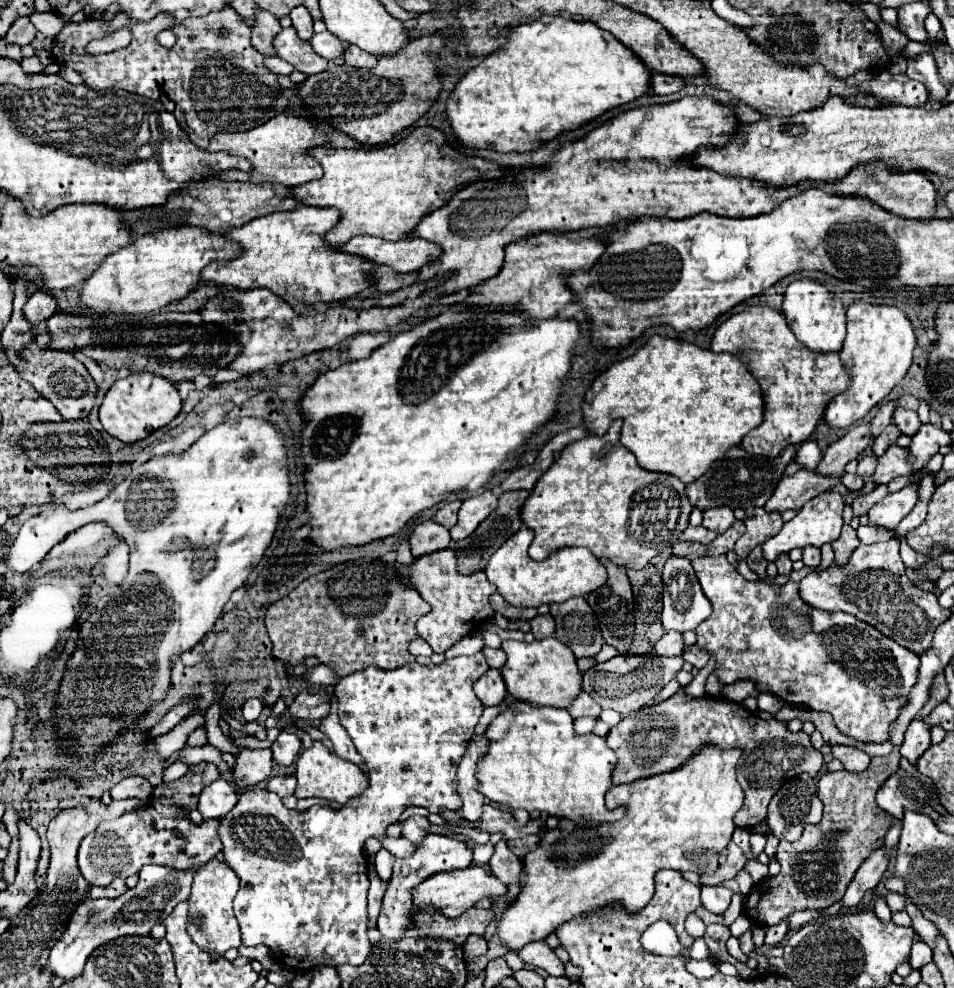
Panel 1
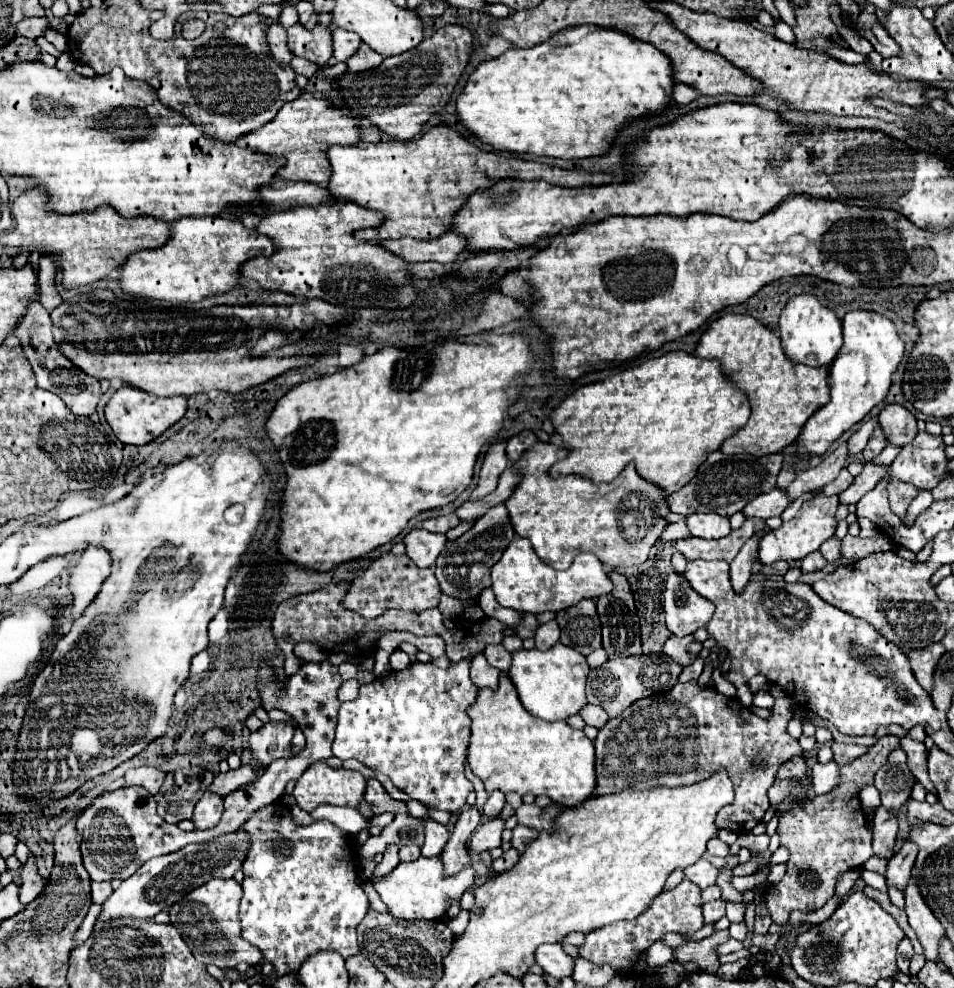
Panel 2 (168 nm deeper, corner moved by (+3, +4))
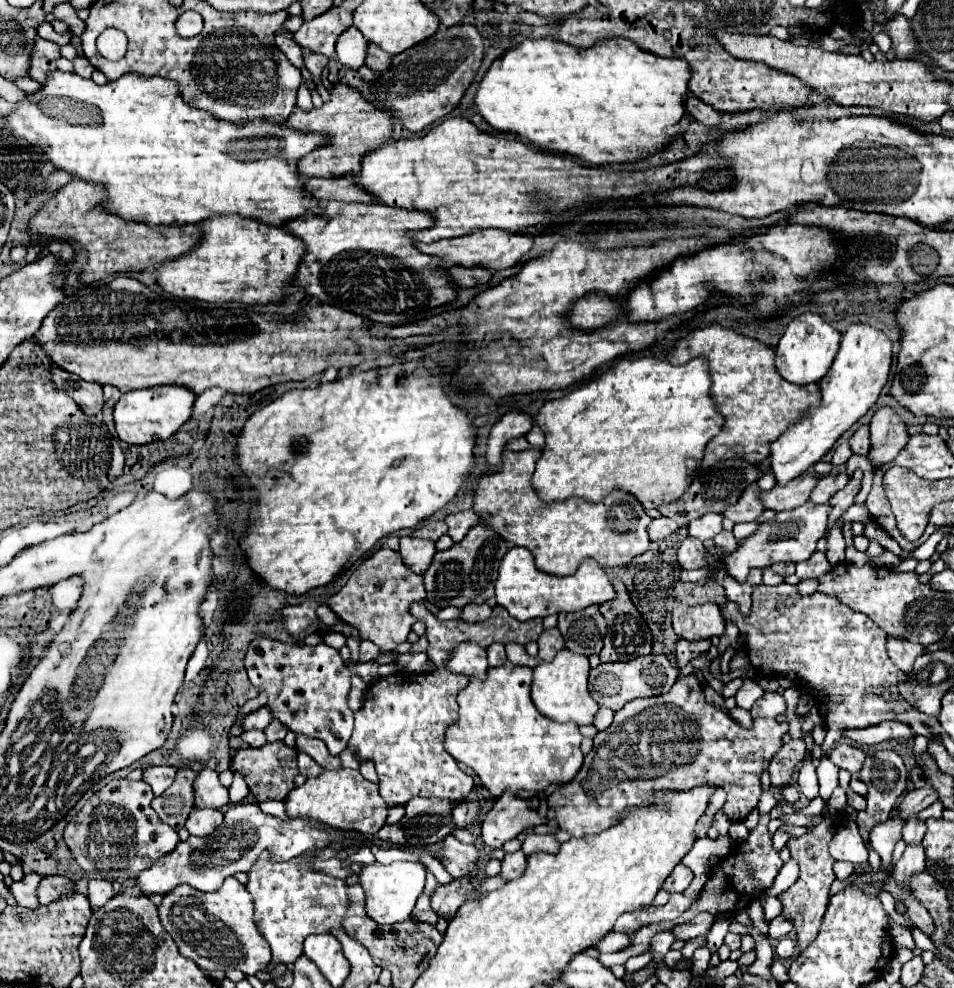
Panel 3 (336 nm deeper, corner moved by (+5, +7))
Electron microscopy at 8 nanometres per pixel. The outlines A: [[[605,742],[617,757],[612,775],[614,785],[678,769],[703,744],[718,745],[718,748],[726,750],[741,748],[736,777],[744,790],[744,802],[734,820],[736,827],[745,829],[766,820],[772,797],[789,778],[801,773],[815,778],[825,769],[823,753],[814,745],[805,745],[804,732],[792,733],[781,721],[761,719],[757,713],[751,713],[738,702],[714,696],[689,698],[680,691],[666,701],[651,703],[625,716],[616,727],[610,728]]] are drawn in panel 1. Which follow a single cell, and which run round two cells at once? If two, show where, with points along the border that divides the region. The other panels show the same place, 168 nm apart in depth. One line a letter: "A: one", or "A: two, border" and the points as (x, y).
A: one

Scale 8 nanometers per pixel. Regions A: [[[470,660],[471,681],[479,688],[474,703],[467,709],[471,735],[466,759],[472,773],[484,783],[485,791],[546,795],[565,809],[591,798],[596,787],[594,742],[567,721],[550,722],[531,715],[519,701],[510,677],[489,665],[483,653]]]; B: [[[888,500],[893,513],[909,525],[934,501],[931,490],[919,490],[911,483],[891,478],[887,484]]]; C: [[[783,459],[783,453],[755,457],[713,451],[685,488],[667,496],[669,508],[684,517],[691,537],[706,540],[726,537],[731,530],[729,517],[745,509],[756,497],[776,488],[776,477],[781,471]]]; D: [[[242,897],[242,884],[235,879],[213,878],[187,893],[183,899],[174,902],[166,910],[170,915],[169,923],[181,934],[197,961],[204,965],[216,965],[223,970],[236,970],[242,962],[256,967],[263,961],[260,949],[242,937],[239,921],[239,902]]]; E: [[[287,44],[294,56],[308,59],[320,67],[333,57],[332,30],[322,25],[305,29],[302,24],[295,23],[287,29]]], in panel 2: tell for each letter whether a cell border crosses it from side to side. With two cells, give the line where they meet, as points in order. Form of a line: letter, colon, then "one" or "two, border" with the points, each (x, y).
A: two, border (501, 673), (498, 677), (496, 688), (479, 688)
B: two, border (921, 490), (907, 506), (906, 515), (903, 520)
C: two, border (727, 518), (716, 512), (699, 511), (689, 514), (684, 519)
D: one
E: one

